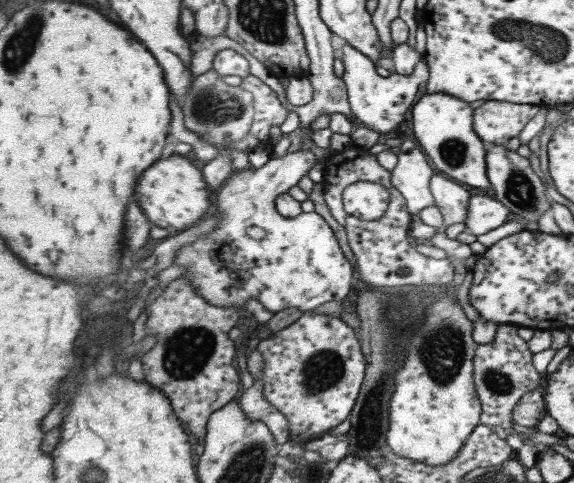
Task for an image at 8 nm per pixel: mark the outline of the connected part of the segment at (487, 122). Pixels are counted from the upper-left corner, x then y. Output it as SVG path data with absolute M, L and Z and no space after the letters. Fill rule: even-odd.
M486 101L475 109L474 127L487 144L505 145L508 139L518 135L530 117L537 115L538 110L536 105Z

